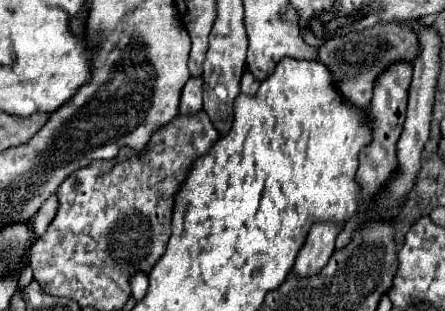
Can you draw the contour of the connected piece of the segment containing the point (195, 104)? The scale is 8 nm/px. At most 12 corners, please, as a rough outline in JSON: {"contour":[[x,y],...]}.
{"contour":[[203,81],[183,87],[179,113],[195,115],[203,105]]}

